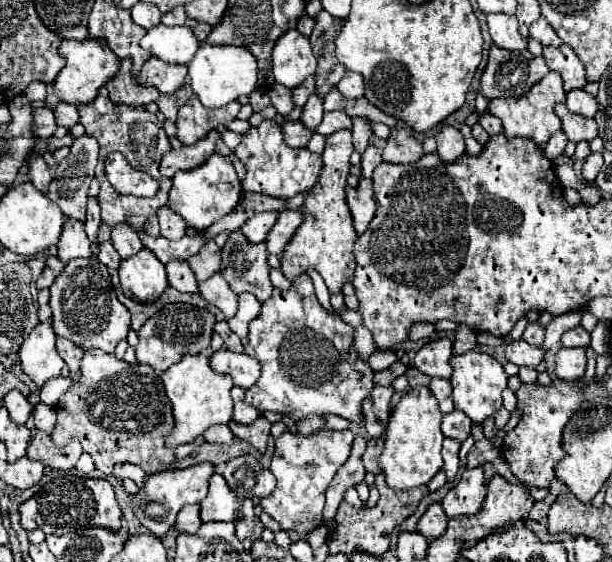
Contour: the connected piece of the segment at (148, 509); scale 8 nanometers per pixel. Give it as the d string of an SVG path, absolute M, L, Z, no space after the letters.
M198 463L190 469L176 469L176 471L162 471L156 475L146 477L144 487L138 491L142 507L134 507L134 515L138 515L138 523L144 525L152 535L160 537L168 529L172 529L178 511L188 503L200 503L208 493L208 479L214 473L212 463Z

